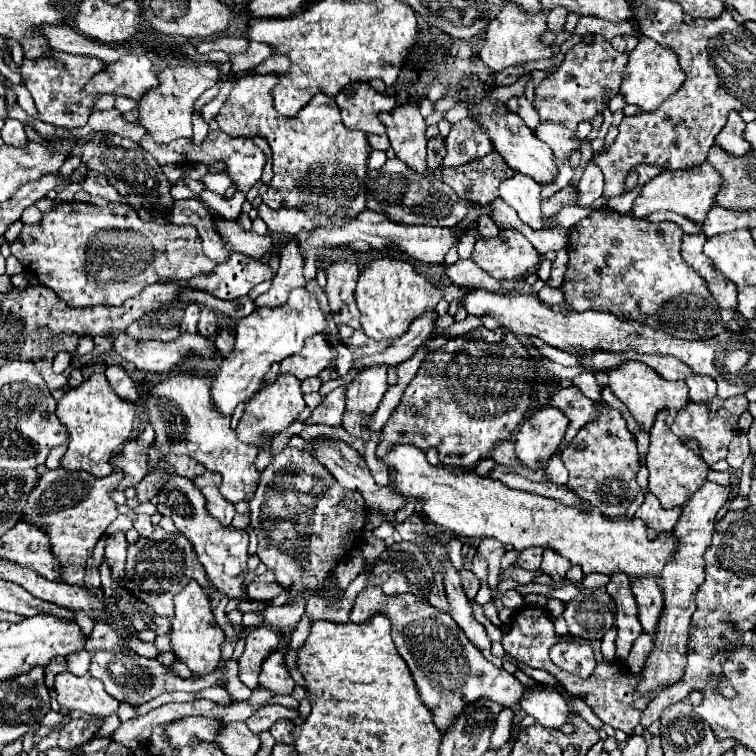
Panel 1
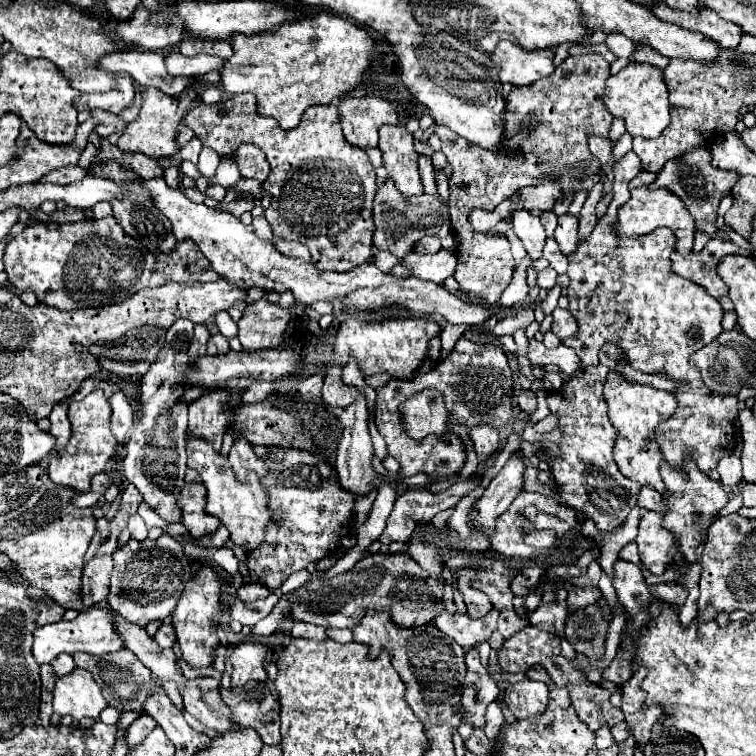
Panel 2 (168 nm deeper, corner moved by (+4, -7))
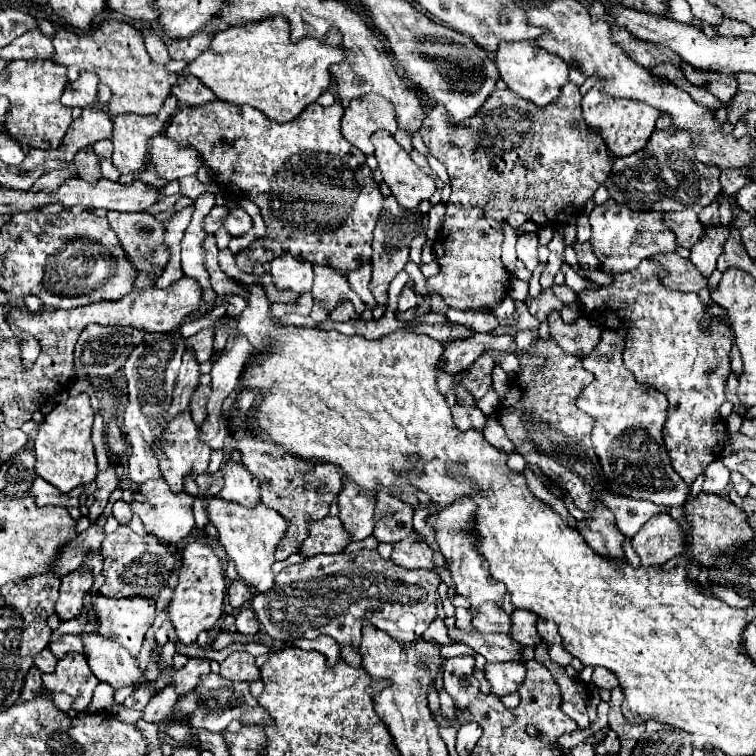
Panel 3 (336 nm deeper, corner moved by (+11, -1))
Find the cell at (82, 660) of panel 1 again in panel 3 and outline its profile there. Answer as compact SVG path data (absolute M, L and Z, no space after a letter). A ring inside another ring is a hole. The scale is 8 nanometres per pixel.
M44 649L42 653L36 655L34 665L36 665L38 669L42 669L42 673L52 673L54 667L56 667L56 657L54 657L48 649Z

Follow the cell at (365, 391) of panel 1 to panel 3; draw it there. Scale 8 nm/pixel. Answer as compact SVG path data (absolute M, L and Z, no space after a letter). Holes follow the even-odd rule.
M352 481L338 495L338 507L340 507L338 517L344 525L344 529L352 535L350 541L362 541L372 535L374 503L376 503L376 499L370 493L360 495Z

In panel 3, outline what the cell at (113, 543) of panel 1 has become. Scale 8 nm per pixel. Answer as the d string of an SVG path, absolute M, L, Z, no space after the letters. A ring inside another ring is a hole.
M76 569L62 577L60 597L54 605L54 613L60 621L70 621L80 617L82 613L82 599L92 585L92 575L86 569Z

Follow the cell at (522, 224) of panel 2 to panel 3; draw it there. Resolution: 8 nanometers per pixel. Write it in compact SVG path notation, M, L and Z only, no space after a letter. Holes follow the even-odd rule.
M524 233L524 235L520 235L518 243L516 243L516 251L518 251L518 259L526 265L526 269L534 271L536 265L540 263L536 233Z

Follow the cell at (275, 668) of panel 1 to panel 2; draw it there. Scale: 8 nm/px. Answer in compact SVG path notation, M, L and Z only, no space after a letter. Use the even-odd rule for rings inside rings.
M251 681L243 687L223 689L223 701L231 707L237 727L253 727L265 745L279 745L279 701L271 695L267 683Z

